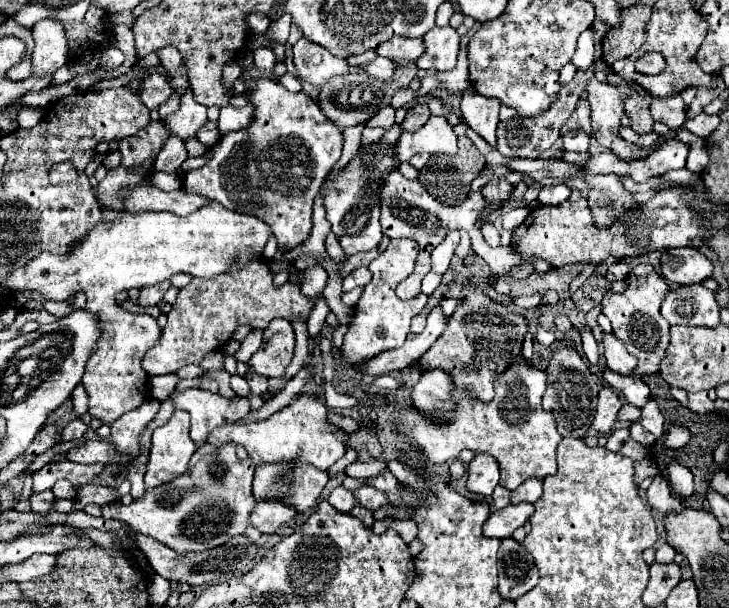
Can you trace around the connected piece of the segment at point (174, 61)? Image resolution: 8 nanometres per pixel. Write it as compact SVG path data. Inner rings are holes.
M166 46L160 48L156 52L156 56L160 58L160 66L170 74L170 86L176 88L180 94L188 88L188 76L186 76L186 68L182 64L182 54L174 48L174 46Z

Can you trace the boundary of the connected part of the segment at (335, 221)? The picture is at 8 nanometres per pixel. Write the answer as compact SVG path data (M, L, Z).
M396 124L378 142L362 144L358 154L342 170L338 170L336 174L330 172L322 182L320 196L324 200L326 220L332 224L332 232L336 234L340 246L348 256L376 248L384 236L380 228L378 190L384 184L384 178L400 166L400 162L394 160L394 144L398 142L400 132L402 128Z

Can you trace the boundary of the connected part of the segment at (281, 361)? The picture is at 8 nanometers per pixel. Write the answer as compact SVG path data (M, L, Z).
M272 320L264 330L260 350L250 358L256 374L278 378L284 376L286 366L294 356L294 328L288 320Z

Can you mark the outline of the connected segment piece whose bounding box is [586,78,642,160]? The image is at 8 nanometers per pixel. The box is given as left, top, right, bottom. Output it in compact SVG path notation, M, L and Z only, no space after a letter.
M596 78L588 80L588 102L592 108L592 132L596 140L610 148L620 160L638 160L638 146L626 142L620 136L620 120L625 115L624 96L630 92L630 80L618 82L598 82Z

